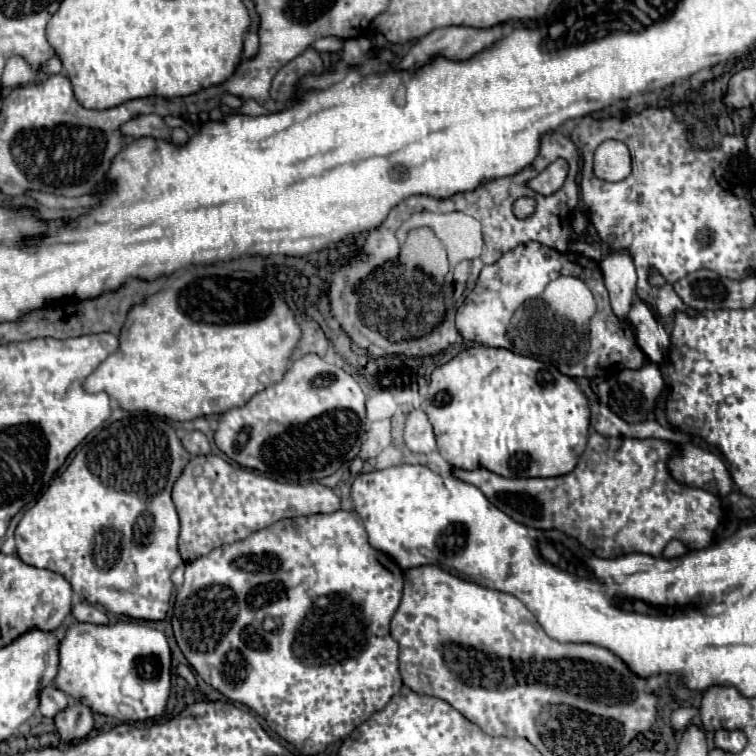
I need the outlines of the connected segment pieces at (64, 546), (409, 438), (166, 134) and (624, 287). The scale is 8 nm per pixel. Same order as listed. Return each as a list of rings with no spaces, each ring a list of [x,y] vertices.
[[[133,414],[131,418],[109,424],[93,440],[89,440],[81,446],[81,450],[75,454],[75,458],[65,468],[65,472],[57,474],[53,478],[53,482],[49,484],[45,494],[37,500],[37,504],[23,514],[23,518],[21,518],[21,522],[15,530],[15,542],[17,542],[19,558],[29,566],[47,568],[51,572],[57,572],[57,574],[65,576],[67,582],[73,586],[73,592],[79,594],[79,596],[85,594],[83,600],[87,600],[89,604],[101,604],[105,610],[109,610],[113,614],[125,614],[125,616],[139,618],[139,620],[163,620],[165,614],[167,614],[167,606],[169,606],[169,598],[171,598],[171,590],[173,590],[171,574],[173,574],[175,568],[179,568],[183,564],[183,558],[177,550],[179,516],[177,516],[175,506],[171,502],[171,486],[181,476],[183,466],[185,466],[183,464],[183,446],[179,442],[175,430],[165,420],[161,420],[153,414]]]
[[[413,410],[407,416],[405,444],[411,452],[417,452],[417,454],[431,454],[437,448],[431,422],[423,410]]]
[[[143,114],[143,116],[137,116],[133,120],[129,120],[121,132],[127,136],[127,138],[161,138],[161,140],[171,140],[171,128],[165,124],[165,120],[157,114]]]
[[[611,250],[599,262],[599,266],[603,270],[605,286],[609,290],[615,316],[627,318],[635,296],[635,284],[637,284],[637,274],[635,274],[631,254],[627,254],[627,250]]]

